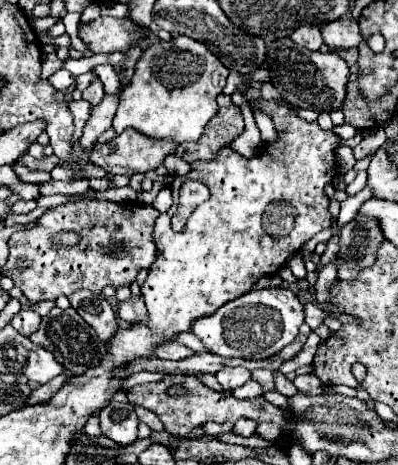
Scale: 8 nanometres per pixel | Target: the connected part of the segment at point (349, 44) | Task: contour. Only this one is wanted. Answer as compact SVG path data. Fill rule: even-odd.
M350 16L338 18L338 20L322 26L322 38L324 38L324 46L328 46L330 50L354 48L362 42L358 22Z

